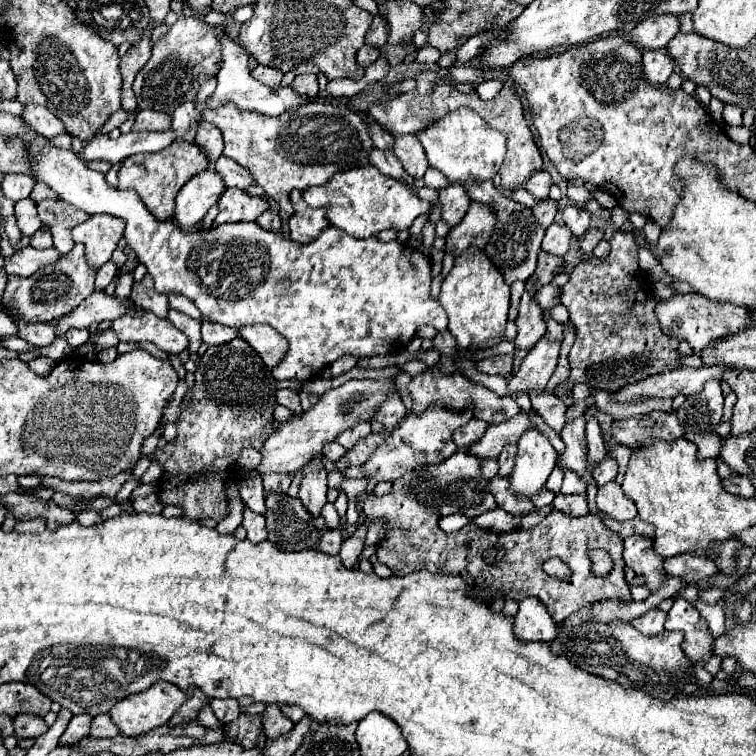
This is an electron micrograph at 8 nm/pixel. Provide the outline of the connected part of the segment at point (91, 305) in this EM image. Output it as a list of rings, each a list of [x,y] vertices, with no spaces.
[[[94,291],[72,313],[66,313],[56,321],[56,337],[64,335],[68,329],[86,329],[90,323],[100,323],[106,319],[114,321],[132,311],[134,303],[130,299],[122,303],[114,295],[106,295],[104,291]]]

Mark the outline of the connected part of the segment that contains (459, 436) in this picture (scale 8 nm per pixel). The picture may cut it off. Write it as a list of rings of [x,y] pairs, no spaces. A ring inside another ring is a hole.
[[[472,419],[468,421],[464,427],[460,427],[456,433],[454,433],[454,443],[460,447],[460,449],[468,449],[468,445],[476,443],[482,439],[484,431],[486,431],[488,423],[482,421],[482,419]]]

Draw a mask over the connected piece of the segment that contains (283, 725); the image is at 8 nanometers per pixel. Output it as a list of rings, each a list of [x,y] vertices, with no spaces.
[[[270,705],[264,709],[262,725],[264,725],[266,737],[278,737],[282,733],[288,733],[294,727],[294,723],[288,717],[284,717],[280,713],[280,707],[276,707],[276,705]]]

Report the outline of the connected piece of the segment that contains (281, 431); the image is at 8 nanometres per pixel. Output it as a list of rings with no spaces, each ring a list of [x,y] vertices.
[[[354,379],[354,381],[346,381],[344,385],[326,391],[320,401],[316,405],[312,405],[308,411],[304,411],[302,415],[294,415],[290,421],[280,423],[280,427],[270,433],[270,437],[264,441],[260,453],[262,453],[262,461],[256,469],[258,475],[264,473],[296,473],[300,467],[304,467],[312,457],[320,455],[324,445],[334,441],[342,431],[354,427],[358,421],[370,421],[374,417],[374,409],[378,409],[378,405],[382,405],[382,401],[386,401],[386,393],[390,393],[390,389],[394,389],[394,393],[398,393],[400,397],[400,389],[396,385],[390,385],[390,379]]]

